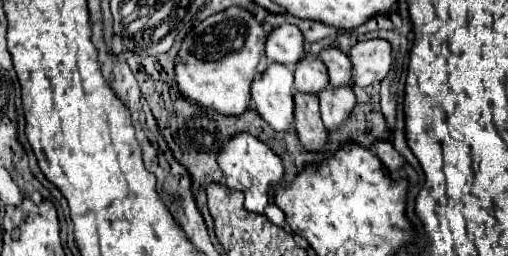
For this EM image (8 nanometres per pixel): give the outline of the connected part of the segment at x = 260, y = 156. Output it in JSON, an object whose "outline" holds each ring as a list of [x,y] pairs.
{"outline":[[[240,133],[240,135],[232,137],[216,159],[226,177],[226,185],[230,189],[242,191],[246,195],[244,207],[252,213],[262,213],[264,207],[268,205],[268,191],[274,189],[282,181],[282,175],[284,175],[282,159],[276,153],[272,153],[272,149],[266,143],[258,141],[250,133]]]}

